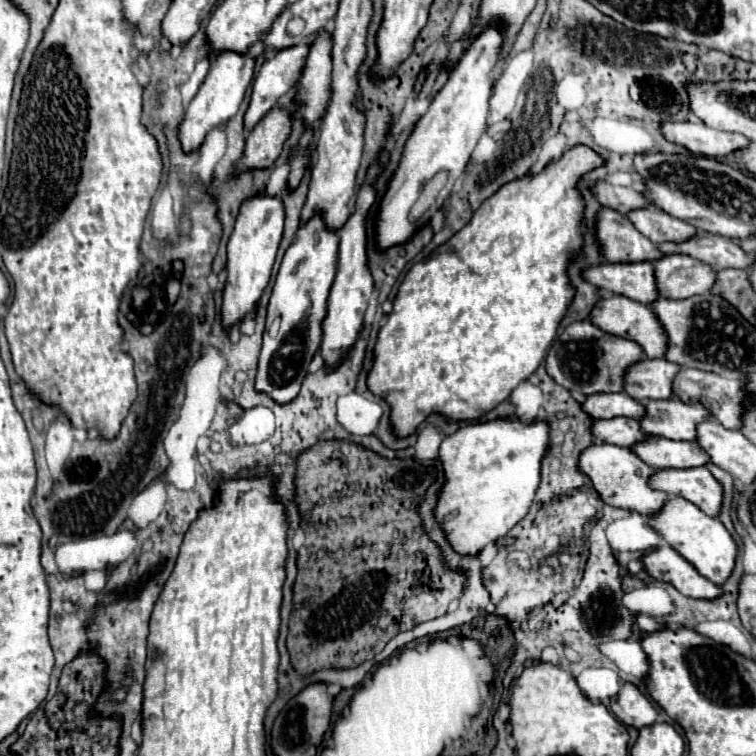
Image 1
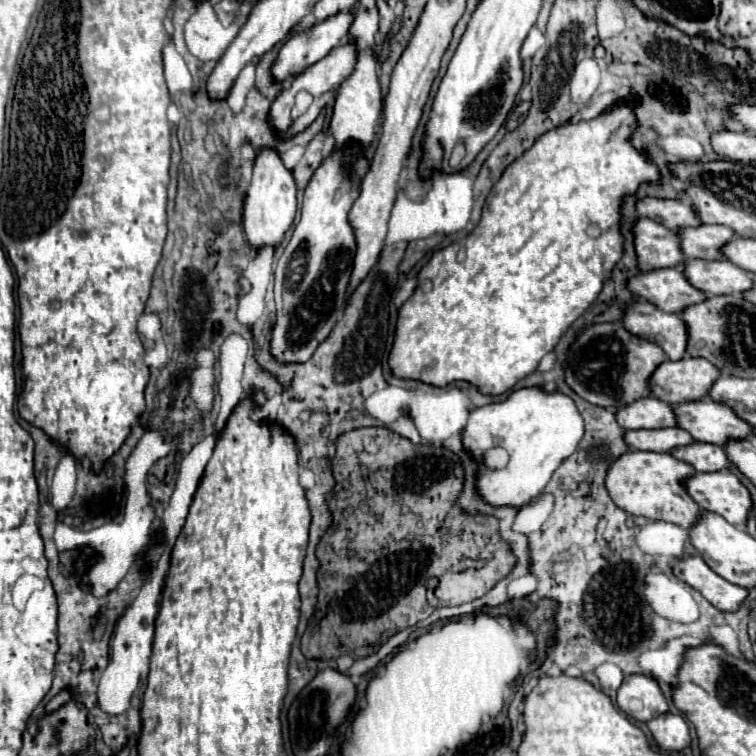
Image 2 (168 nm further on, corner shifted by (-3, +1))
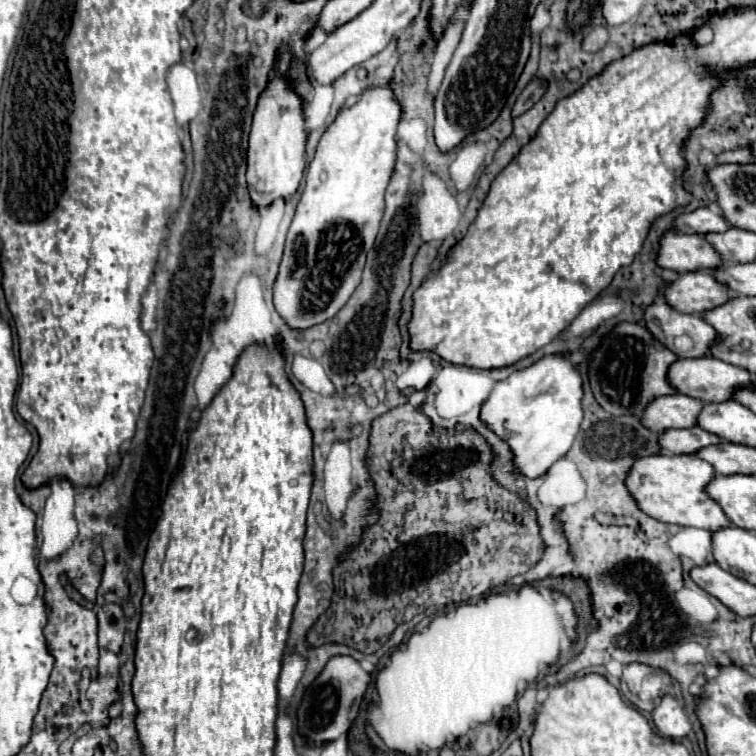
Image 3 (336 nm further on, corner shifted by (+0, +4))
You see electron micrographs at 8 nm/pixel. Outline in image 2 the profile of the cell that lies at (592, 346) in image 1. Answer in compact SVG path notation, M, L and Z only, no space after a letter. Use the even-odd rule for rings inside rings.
M612 322L582 328L570 344L570 350L562 362L562 370L564 382L580 398L588 400L590 404L616 410L638 398L650 396L646 382L660 362L664 362L664 350L660 350L660 346L632 336L628 330L624 330L622 322Z

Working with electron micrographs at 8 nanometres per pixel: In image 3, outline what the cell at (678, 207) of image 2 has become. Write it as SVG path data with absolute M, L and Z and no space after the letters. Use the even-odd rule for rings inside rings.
M711 203L693 213L679 215L675 219L675 227L679 233L697 233L697 235L707 235L707 233L721 233L727 231L731 225L723 217L722 210L716 203Z

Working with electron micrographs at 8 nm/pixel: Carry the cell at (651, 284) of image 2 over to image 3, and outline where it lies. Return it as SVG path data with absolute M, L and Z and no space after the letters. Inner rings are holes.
M693 271L679 275L677 281L663 287L663 293L671 307L681 313L703 315L709 309L715 309L731 299L729 287L717 281L711 271Z

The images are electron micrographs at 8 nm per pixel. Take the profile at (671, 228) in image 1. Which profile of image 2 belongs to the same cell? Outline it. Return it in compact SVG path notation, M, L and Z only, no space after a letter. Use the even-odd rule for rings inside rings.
M688 226L688 228L678 228L680 234L680 246L682 254L686 258L704 258L704 260L722 260L720 248L724 246L726 240L734 236L732 230L726 226Z

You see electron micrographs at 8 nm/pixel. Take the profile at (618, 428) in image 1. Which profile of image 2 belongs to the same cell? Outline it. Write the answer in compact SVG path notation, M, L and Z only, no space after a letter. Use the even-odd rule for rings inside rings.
M656 428L656 430L628 430L624 432L624 442L632 450L650 452L670 452L676 446L692 444L692 436L680 428Z

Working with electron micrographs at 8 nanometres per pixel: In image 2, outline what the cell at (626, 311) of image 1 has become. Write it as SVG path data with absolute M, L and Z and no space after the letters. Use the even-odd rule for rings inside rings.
M636 300L624 308L622 322L630 334L658 344L670 360L680 360L686 354L686 326L678 314Z

